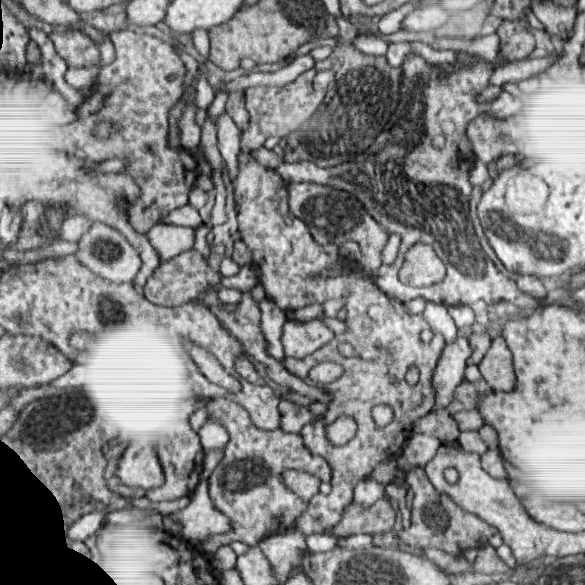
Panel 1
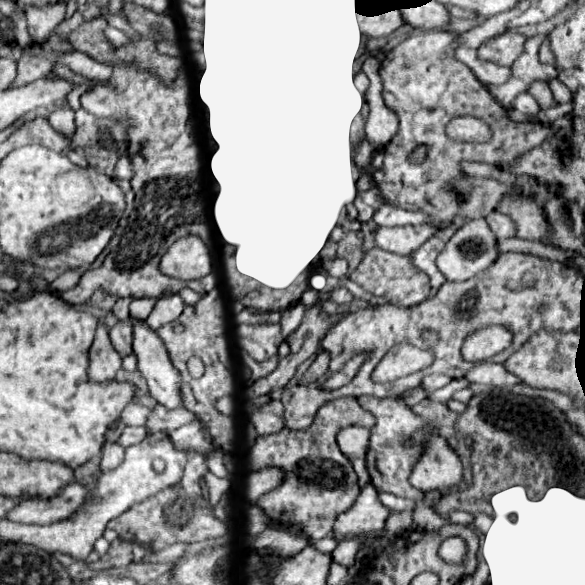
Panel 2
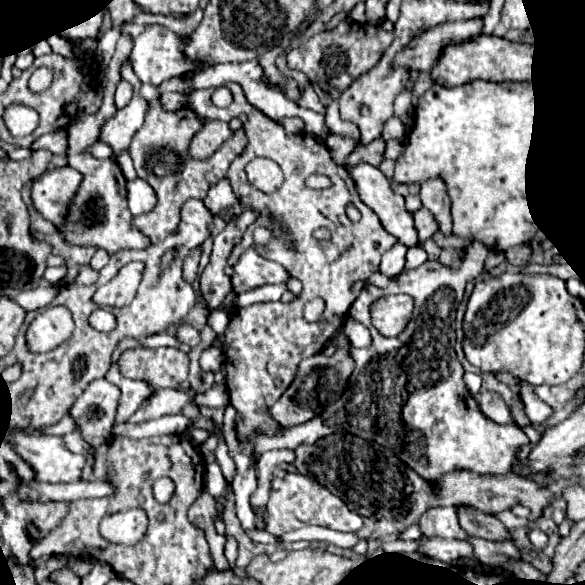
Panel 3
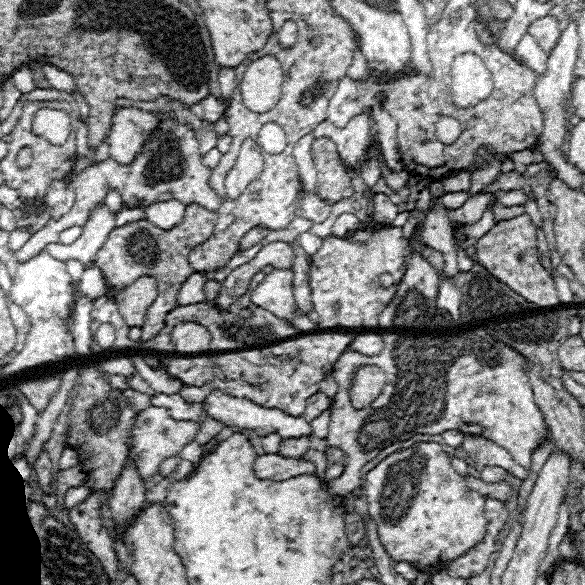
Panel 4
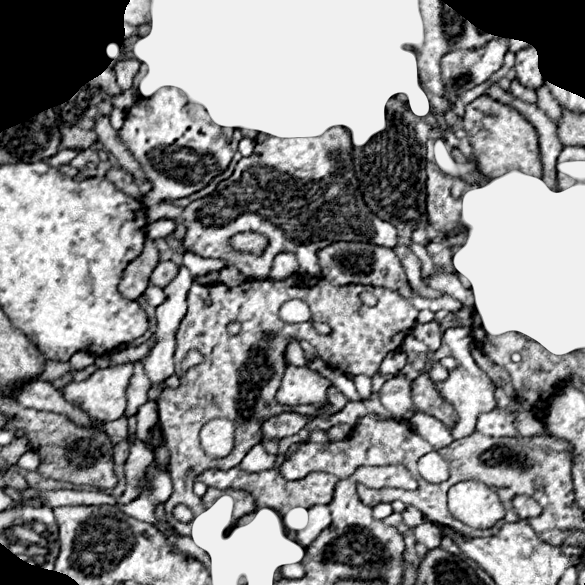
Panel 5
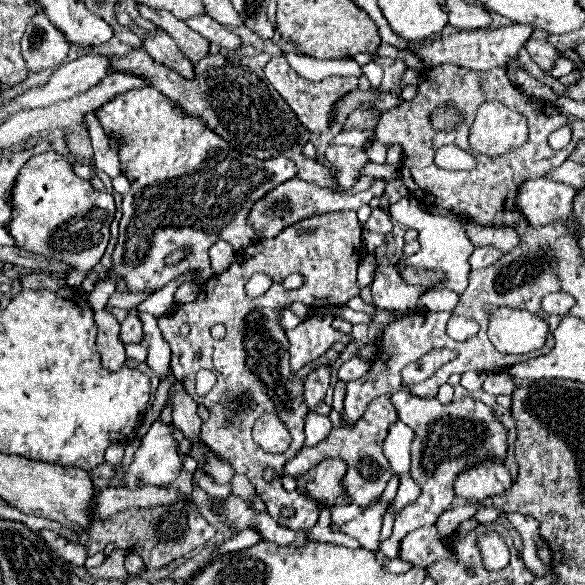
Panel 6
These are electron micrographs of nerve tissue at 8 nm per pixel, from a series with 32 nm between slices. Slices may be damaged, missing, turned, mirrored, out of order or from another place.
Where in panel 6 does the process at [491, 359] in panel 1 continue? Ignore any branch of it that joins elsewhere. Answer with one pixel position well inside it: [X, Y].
[112, 348]

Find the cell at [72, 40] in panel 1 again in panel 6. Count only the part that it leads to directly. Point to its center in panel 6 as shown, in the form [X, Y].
[544, 55]

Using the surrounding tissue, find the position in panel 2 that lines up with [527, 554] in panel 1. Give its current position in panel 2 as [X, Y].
[76, 547]

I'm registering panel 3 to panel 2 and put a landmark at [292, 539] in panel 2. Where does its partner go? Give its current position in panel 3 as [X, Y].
[170, 90]

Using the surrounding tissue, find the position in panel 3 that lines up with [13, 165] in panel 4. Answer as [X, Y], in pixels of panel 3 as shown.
[41, 69]

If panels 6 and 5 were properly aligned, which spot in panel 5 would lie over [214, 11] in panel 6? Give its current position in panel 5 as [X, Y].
[422, 65]

